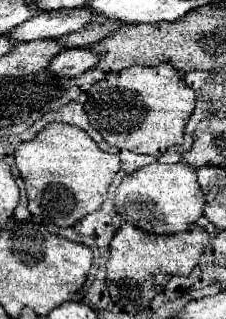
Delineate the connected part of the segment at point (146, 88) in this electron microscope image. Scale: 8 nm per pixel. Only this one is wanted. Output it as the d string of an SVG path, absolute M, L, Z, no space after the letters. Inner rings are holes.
M164 63L158 67L142 67L134 65L126 71L118 73L108 73L102 81L94 83L88 91L88 99L84 103L86 115L90 117L90 125L104 137L104 141L112 147L118 149L128 149L134 153L144 153L144 155L162 155L170 145L180 145L184 137L184 127L194 111L196 105L196 93L190 89L180 73L172 69L172 65Z

